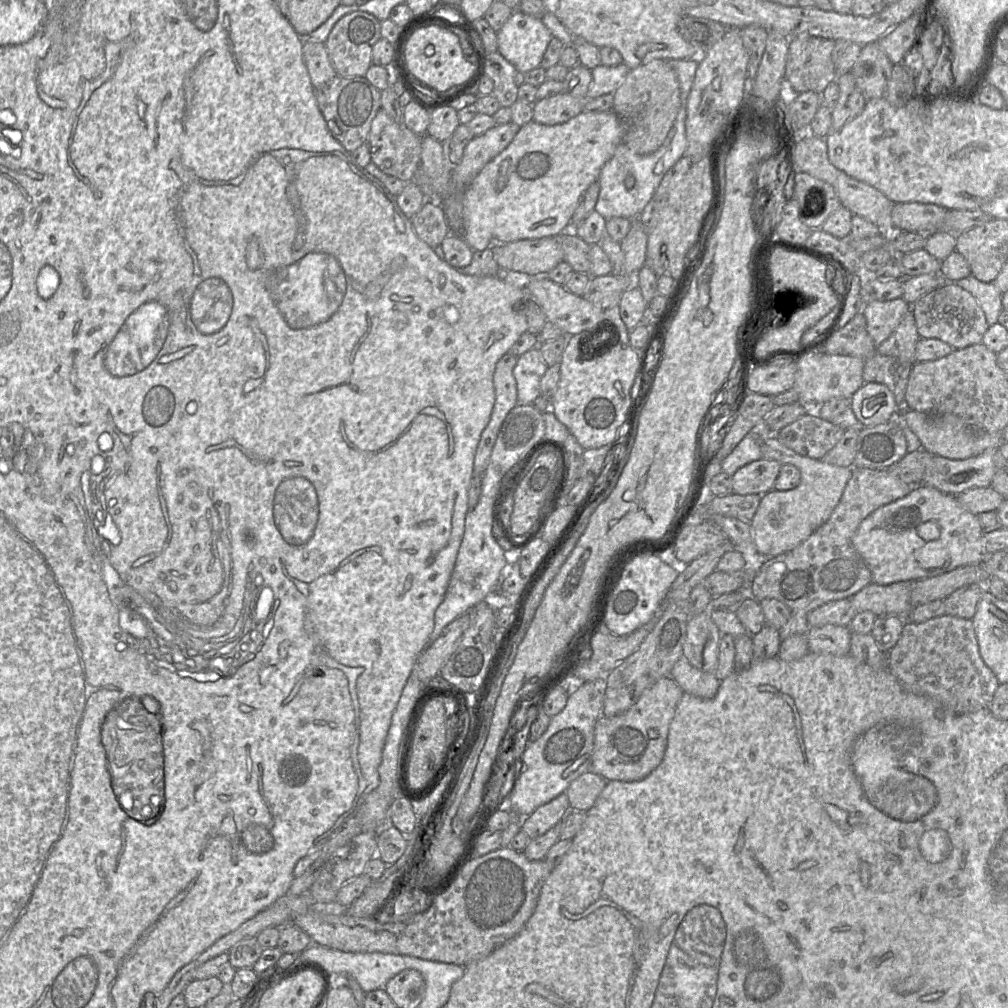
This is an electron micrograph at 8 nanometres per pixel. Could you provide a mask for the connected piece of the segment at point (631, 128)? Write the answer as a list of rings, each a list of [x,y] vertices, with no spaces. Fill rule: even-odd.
[[[655,59],[631,69],[624,83],[614,92],[613,112],[623,128],[623,142],[634,153],[645,156],[655,152],[664,142],[680,107],[677,75],[667,60]]]

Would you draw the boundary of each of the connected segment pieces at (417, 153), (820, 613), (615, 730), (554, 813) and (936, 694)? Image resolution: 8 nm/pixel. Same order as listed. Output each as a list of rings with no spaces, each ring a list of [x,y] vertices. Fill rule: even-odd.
[[[382,108],[379,109],[371,123],[367,143],[371,161],[386,175],[397,177],[405,182],[413,181],[421,164],[421,140],[406,124],[397,124]]]
[[[850,598],[831,601],[807,613],[810,627],[820,627],[827,624],[849,627],[858,611]]]
[[[665,676],[646,689],[626,712],[613,717],[602,715],[594,728],[591,770],[605,780],[633,782],[648,776],[664,758],[669,726],[683,694],[675,680]]]
[[[563,792],[534,810],[527,817],[521,829],[530,839],[537,838],[560,822],[569,811],[568,796],[566,792]]]
[[[950,615],[935,617],[922,623],[905,621],[898,642],[888,652],[888,668],[905,690],[936,699],[957,714],[988,708],[1000,684],[980,656],[972,620]]]

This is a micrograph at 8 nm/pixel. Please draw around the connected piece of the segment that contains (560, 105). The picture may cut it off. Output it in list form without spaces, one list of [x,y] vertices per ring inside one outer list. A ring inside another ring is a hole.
[[[568,93],[536,101],[533,104],[533,120],[548,126],[563,124],[584,111],[584,101]]]

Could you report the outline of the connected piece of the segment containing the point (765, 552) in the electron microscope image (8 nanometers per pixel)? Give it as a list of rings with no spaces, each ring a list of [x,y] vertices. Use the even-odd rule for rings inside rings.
[[[776,433],[761,434],[761,452],[763,459],[795,466],[800,471],[801,481],[791,490],[772,489],[761,497],[750,521],[752,540],[747,546],[747,565],[743,570],[747,573],[747,586],[767,560],[795,548],[829,519],[852,475],[852,468],[834,466],[797,454],[786,447]]]

